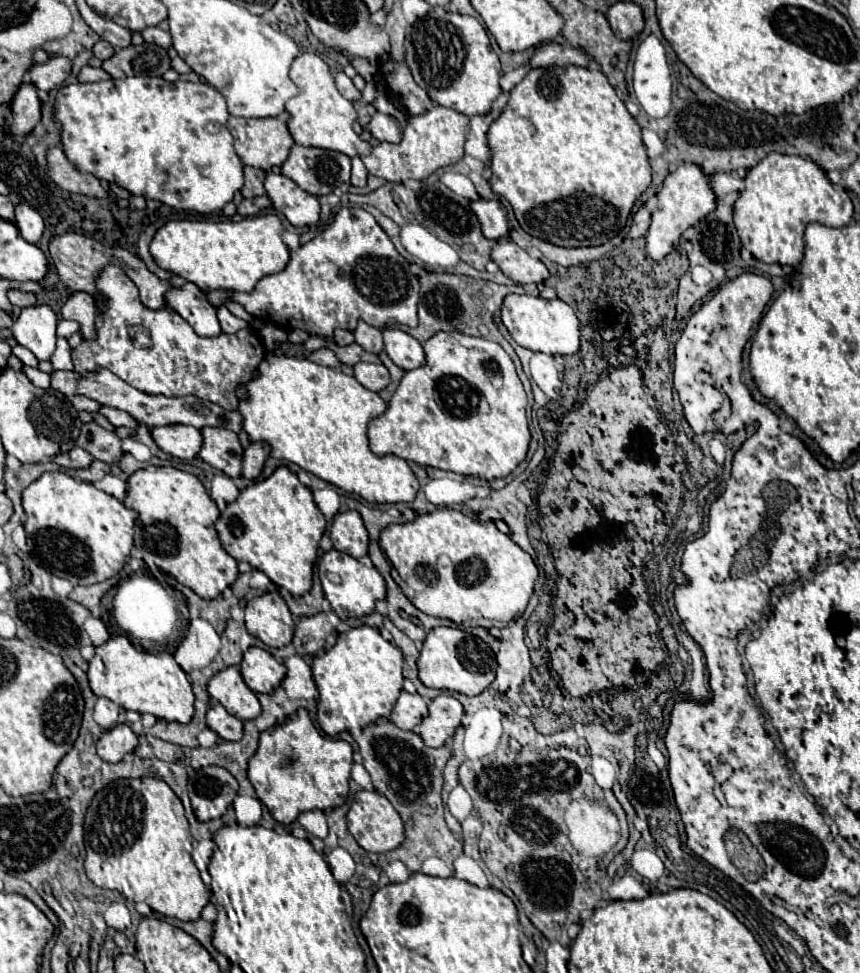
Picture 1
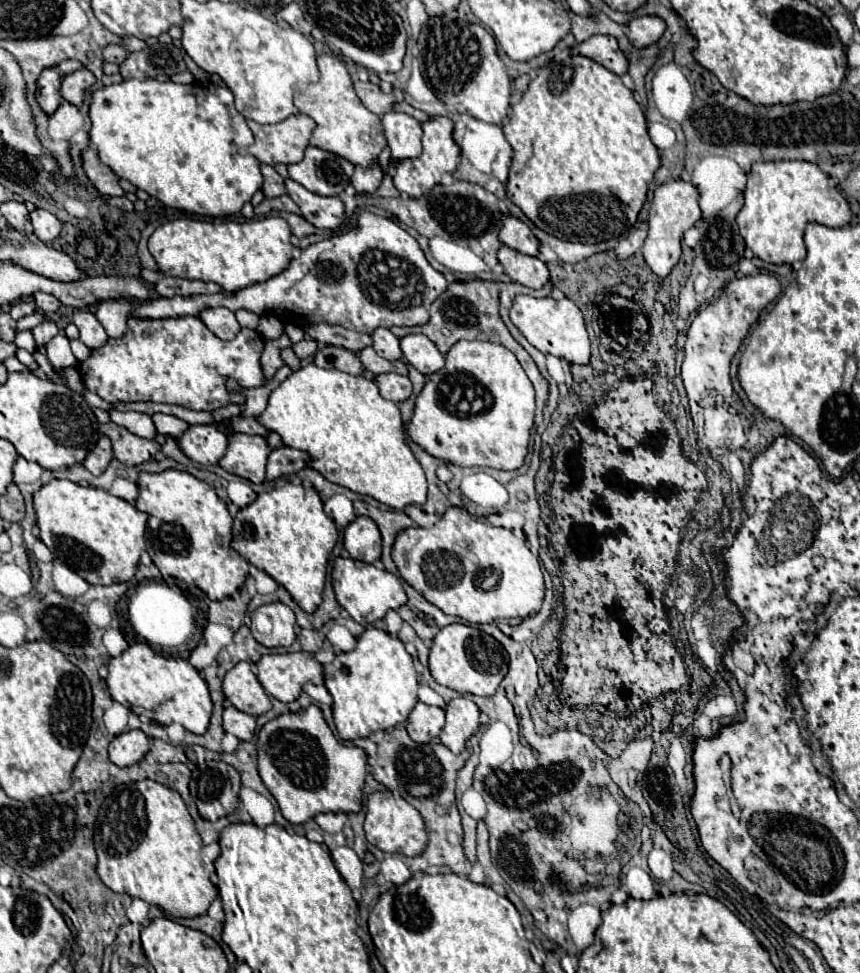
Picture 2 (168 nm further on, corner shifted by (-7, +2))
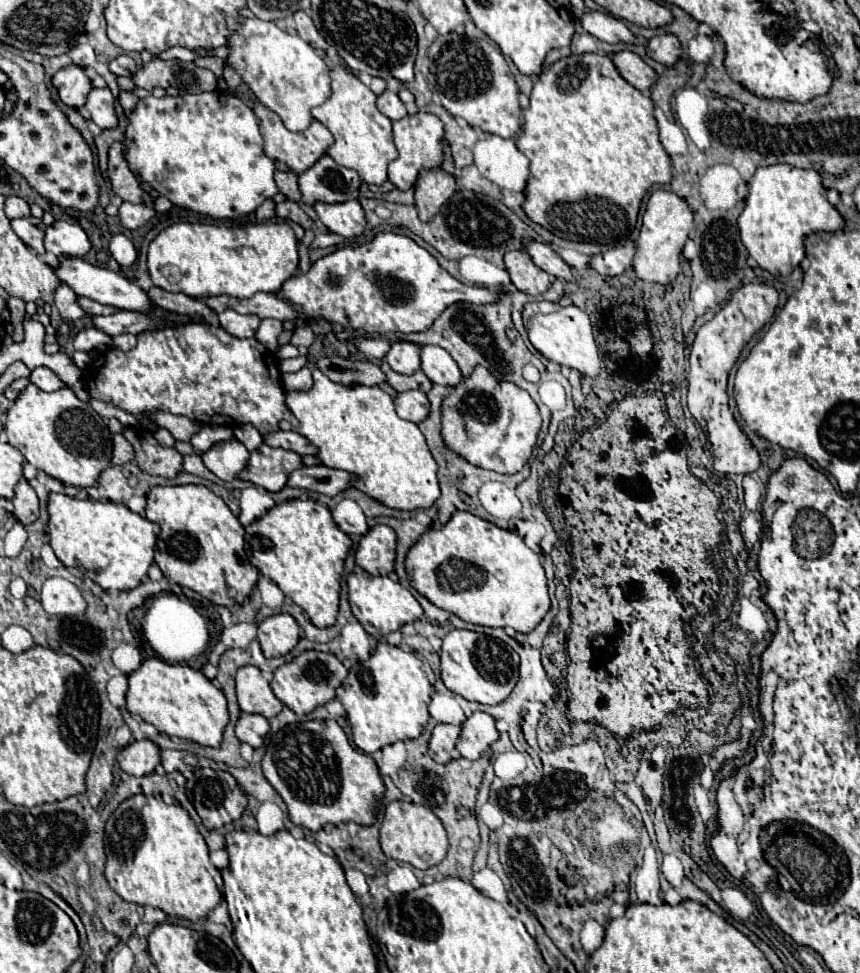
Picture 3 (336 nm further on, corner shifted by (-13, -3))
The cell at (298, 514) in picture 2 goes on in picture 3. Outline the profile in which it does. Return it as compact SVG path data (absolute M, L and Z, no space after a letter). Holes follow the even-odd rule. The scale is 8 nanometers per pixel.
M291 499L275 505L245 527L249 563L293 599L315 627L331 627L339 609L341 571L351 539L335 525L331 511L313 499Z

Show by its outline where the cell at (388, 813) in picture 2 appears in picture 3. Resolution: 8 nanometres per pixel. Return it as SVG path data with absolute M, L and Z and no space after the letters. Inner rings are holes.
M391 801L385 807L383 823L379 829L379 841L381 849L389 859L409 863L417 869L429 869L443 861L447 853L447 833L441 825L441 821L431 813L431 809L415 803L405 801Z

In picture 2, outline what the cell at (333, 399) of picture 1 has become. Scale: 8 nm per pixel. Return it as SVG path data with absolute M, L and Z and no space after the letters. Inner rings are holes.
M311 362L289 374L289 378L271 392L267 410L259 416L259 422L265 428L277 432L287 446L307 452L313 458L311 466L339 486L345 486L357 494L371 496L395 510L403 510L409 504L421 506L427 500L425 472L407 444L399 406L385 400L379 394L377 384L367 380L365 376L351 376L341 370L317 368Z

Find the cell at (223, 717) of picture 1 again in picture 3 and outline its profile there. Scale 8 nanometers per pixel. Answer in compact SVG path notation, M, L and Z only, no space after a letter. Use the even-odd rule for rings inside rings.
M241 713L239 721L235 725L237 739L241 743L249 743L251 747L261 747L263 737L269 731L269 721L263 715L251 715L251 713Z

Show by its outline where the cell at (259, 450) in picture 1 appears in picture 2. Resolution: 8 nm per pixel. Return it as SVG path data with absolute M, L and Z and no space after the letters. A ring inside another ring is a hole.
M285 446L285 448L273 450L267 460L267 480L277 480L281 476L295 474L295 472L307 468L309 462L311 462L311 458L305 452L295 450L295 448Z

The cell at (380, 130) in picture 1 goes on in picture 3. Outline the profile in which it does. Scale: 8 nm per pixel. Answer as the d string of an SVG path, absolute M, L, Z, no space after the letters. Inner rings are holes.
M417 111L413 115L407 115L399 121L393 121L393 143L399 151L399 157L389 163L389 181L399 189L411 189L417 181L417 175L421 169L433 169L439 167L443 161L443 123L425 111Z

